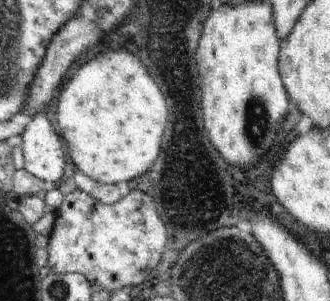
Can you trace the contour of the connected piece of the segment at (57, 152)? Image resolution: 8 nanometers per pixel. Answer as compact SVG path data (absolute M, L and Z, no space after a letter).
M46 111L32 116L21 137L23 169L44 182L61 183L67 151L64 140L46 118Z

